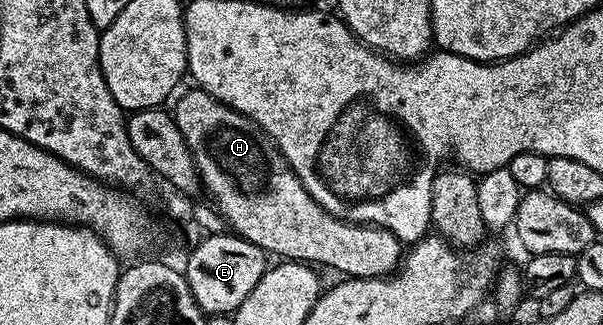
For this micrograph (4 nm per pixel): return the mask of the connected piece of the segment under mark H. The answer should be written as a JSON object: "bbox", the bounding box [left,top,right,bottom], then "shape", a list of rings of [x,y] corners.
{"bbox":[172,88,404,279],"shape":[[[193,88],[175,106],[172,106],[174,122],[180,128],[190,149],[192,160],[204,190],[210,193],[209,201],[222,215],[227,227],[238,237],[256,244],[267,255],[291,262],[304,262],[315,267],[331,266],[346,278],[385,279],[398,269],[403,257],[404,246],[398,237],[382,226],[364,226],[361,222],[345,222],[335,214],[328,213],[300,184],[296,172],[278,151],[278,145],[261,130],[248,116],[236,112],[216,100],[207,90]]]}

